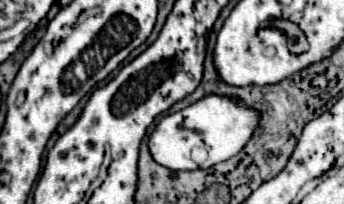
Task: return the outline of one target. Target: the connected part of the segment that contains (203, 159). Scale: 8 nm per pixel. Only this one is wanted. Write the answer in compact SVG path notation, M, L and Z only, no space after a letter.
M207 95L193 105L163 117L149 137L149 151L153 159L173 171L209 169L235 157L251 139L259 125L259 111L227 95Z

